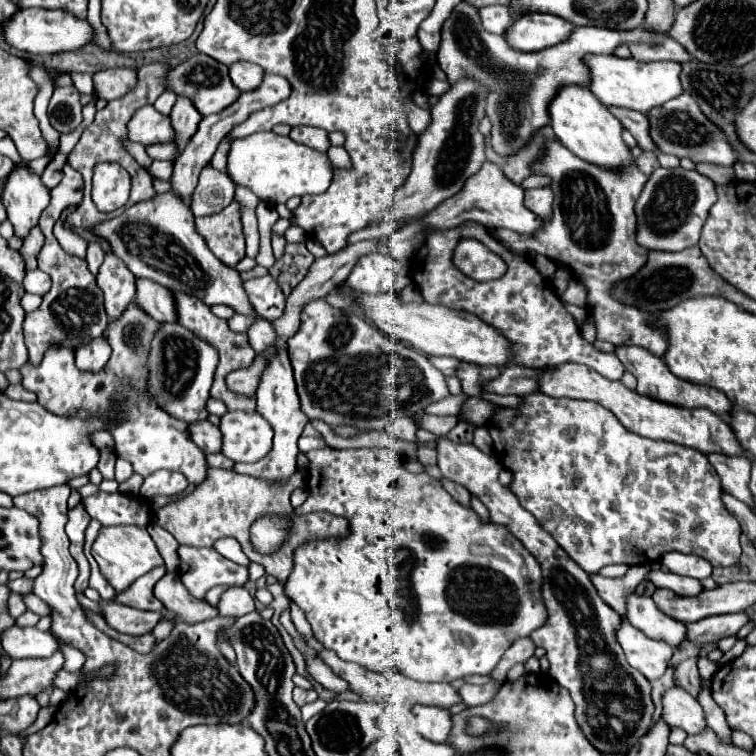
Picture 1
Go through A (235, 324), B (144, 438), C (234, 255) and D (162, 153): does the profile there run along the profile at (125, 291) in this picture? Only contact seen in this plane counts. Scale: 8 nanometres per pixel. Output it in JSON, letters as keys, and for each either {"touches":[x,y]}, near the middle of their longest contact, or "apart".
{"A":"apart","B":{"touches":[123,310]},"C":"apart","D":"apart"}

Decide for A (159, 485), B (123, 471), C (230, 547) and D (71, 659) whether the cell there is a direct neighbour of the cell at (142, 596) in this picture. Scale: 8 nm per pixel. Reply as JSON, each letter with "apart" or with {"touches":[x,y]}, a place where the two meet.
{"A":"apart","B":"apart","C":"apart","D":"apart"}

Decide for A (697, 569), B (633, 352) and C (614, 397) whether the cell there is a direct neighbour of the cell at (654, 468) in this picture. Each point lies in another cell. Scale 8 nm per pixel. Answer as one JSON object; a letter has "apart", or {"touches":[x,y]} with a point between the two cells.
{"A":{"touches":[688,553]},"B":"apart","C":{"touches":[622,423]}}

